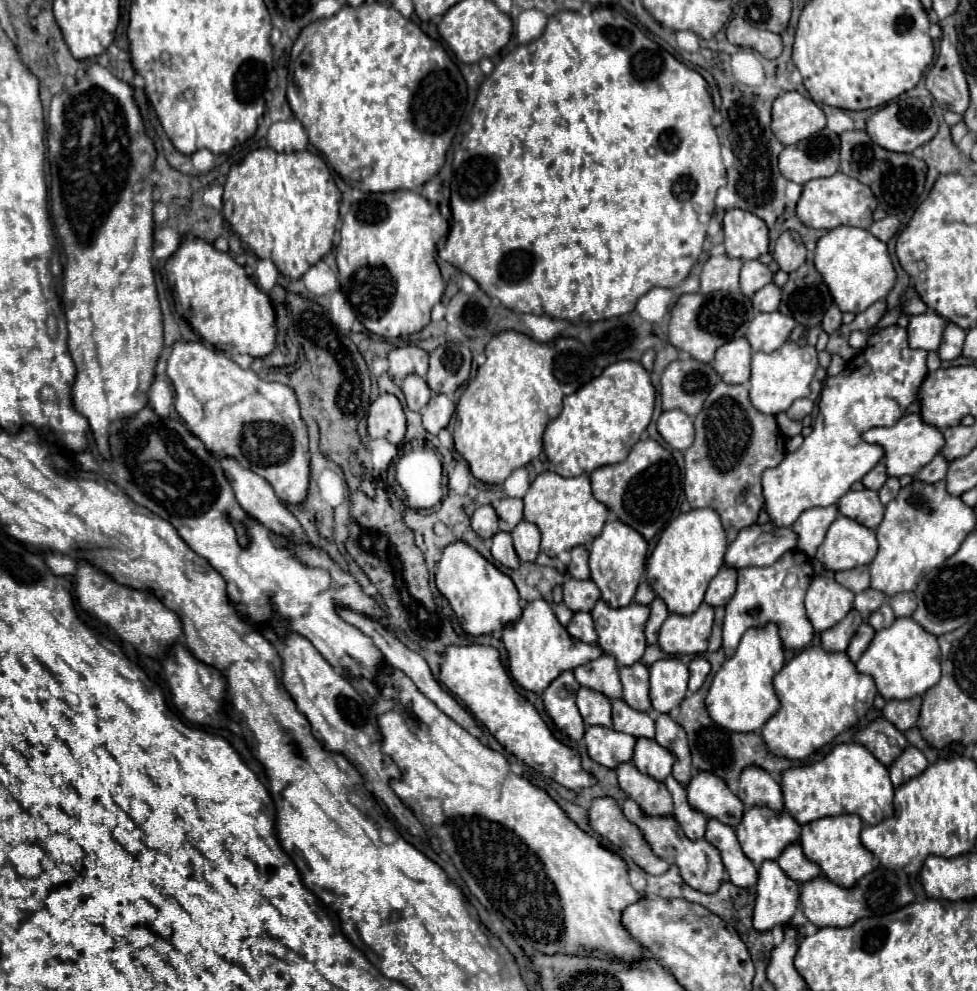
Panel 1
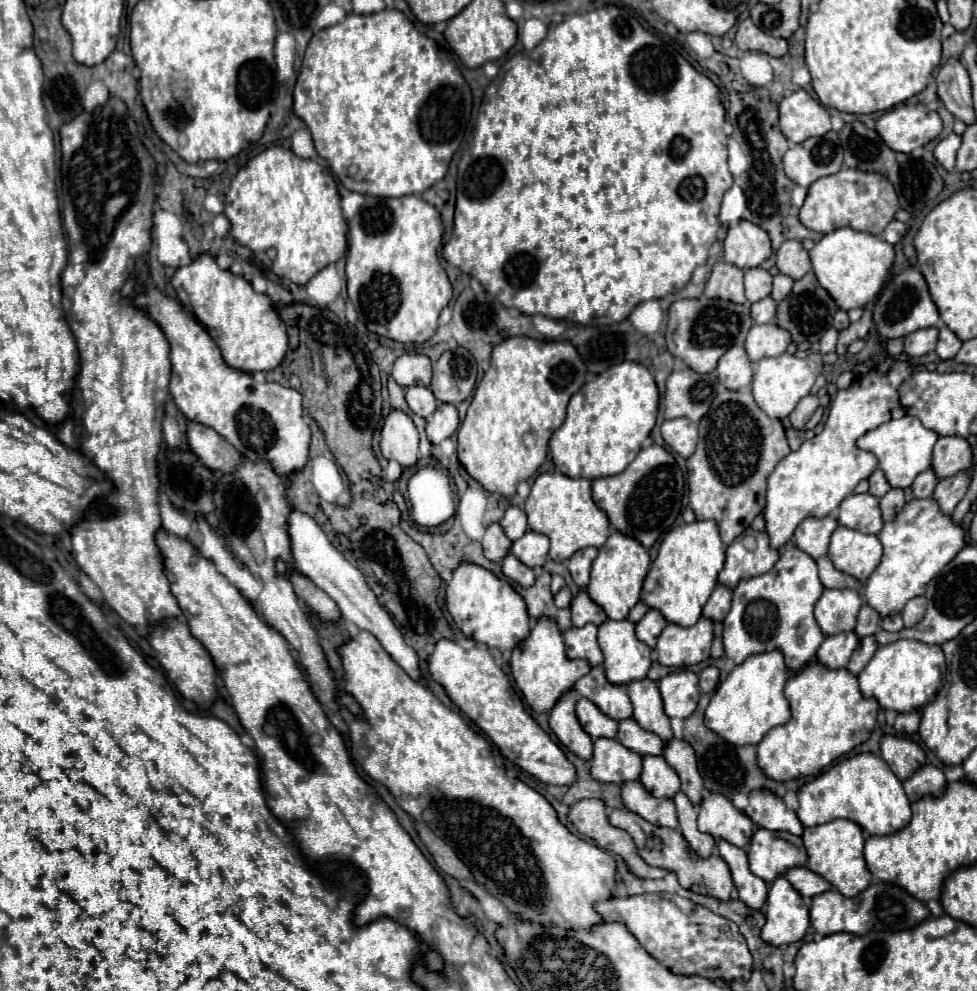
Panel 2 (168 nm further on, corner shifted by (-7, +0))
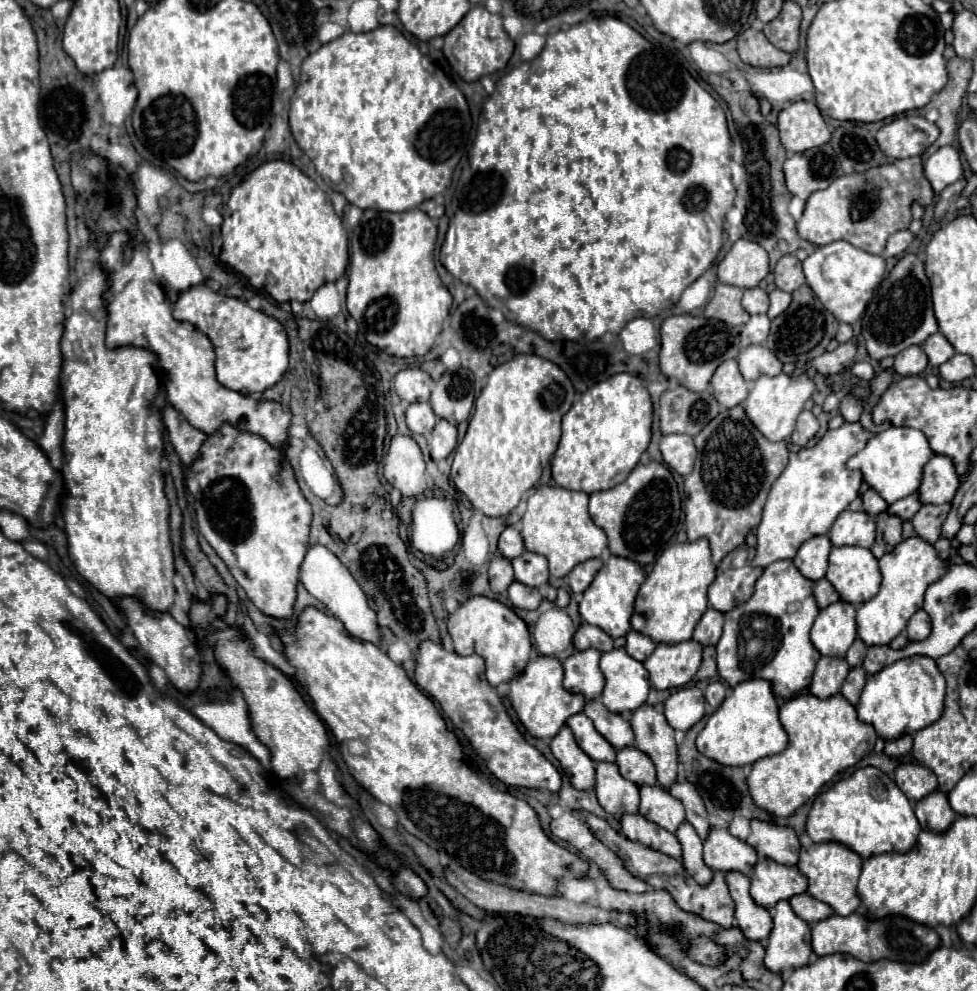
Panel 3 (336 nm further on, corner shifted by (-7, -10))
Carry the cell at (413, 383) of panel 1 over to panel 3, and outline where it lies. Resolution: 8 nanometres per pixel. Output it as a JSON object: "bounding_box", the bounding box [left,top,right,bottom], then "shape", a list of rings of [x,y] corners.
{"bounding_box":[406,403,438,437],"shape":[[[410,403],[406,409],[406,423],[412,433],[420,433],[428,437],[436,425],[436,419],[438,417],[434,415],[430,403]]]}

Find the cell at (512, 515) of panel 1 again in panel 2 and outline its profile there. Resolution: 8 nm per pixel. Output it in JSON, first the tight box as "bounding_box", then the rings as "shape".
{"bounding_box":[500,505,528,541],"shape":[[[510,505],[500,521],[506,537],[510,537],[510,541],[516,541],[518,537],[522,537],[528,529],[528,519],[526,519],[526,513],[516,507],[516,505]]]}

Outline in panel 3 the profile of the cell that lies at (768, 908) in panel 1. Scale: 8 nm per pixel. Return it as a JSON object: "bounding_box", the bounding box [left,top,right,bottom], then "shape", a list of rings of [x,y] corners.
{"bounding_box":[766,901,812,973],"shape":[[[778,901],[774,905],[772,919],[774,925],[766,947],[766,967],[770,971],[782,973],[808,963],[812,953],[808,923],[792,911],[788,901]]]}

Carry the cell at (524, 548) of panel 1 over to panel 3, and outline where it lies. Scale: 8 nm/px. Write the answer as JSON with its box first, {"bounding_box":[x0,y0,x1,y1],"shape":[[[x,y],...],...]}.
{"bounding_box":[512,551,548,587],"shape":[[[524,551],[520,557],[516,557],[512,561],[514,565],[514,577],[516,581],[530,585],[530,587],[540,587],[544,583],[548,583],[548,563],[544,555],[532,553],[532,551]]]}

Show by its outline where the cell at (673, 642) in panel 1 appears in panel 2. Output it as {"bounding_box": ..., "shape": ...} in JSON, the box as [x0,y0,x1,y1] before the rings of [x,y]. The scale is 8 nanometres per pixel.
{"bounding_box":[656,617,712,667],"shape":[[[700,617],[692,627],[680,627],[668,623],[656,643],[656,661],[664,667],[690,667],[710,657],[712,645],[712,621]]]}

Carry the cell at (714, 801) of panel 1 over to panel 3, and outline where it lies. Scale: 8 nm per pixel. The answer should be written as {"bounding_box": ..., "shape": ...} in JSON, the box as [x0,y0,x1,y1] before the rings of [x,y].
{"bounding_box":[704,827,758,877],"shape":[[[712,827],[704,841],[704,861],[712,871],[742,871],[750,877],[750,867],[758,861],[754,847],[730,835],[728,829]]]}

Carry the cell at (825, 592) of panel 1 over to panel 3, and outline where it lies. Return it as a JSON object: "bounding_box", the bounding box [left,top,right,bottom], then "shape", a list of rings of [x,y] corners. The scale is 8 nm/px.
{"bounding_box":[810,601,856,655],"shape":[[[838,601],[820,609],[810,639],[820,655],[846,655],[856,639],[856,607],[848,601]]]}

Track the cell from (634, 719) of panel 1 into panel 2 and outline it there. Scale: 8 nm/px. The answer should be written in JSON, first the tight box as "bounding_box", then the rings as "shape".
{"bounding_box":[616,719,662,757],"shape":[[[624,719],[618,723],[618,737],[616,739],[622,745],[626,745],[626,749],[638,753],[640,757],[662,753],[660,737],[650,731],[644,731],[634,719]]]}

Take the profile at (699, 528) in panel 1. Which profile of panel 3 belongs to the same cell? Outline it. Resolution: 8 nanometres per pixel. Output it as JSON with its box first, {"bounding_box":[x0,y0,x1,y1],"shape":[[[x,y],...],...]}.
{"bounding_box":[632,539,716,643],"shape":[[[708,539],[674,543],[656,559],[652,573],[642,583],[634,615],[632,629],[646,633],[656,643],[680,643],[692,637],[698,619],[708,609],[708,587],[716,579],[716,565],[712,563]]]}

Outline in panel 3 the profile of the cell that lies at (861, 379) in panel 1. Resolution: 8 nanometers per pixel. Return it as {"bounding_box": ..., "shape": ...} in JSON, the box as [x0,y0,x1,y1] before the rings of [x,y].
{"bounding_box":[752,423,874,567],"shape":[[[844,423],[836,431],[826,431],[812,449],[790,453],[790,463],[774,481],[764,505],[762,521],[756,529],[758,553],[752,561],[754,565],[766,567],[778,559],[792,559],[802,541],[828,533],[836,517],[858,497],[858,489],[862,485],[862,473],[848,469],[846,461],[872,437],[874,433],[866,431],[860,423]]]}

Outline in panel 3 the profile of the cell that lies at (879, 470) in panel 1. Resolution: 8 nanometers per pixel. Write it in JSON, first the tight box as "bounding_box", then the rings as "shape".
{"bounding_box":[862,489,888,515],"shape":[[[868,489],[868,491],[862,495],[862,501],[864,501],[864,511],[870,513],[870,515],[878,515],[878,513],[882,513],[884,509],[888,509],[888,503],[886,503],[874,489]]]}

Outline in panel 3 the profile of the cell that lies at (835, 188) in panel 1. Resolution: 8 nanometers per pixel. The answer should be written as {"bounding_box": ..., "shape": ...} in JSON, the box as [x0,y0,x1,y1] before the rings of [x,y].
{"bounding_box":[796,157,934,255],"shape":[[[920,157],[900,159],[888,163],[886,167],[864,171],[862,175],[842,175],[834,179],[828,189],[810,195],[796,229],[802,239],[814,245],[828,245],[832,241],[844,239],[858,249],[882,255],[886,239],[900,229],[908,229],[912,221],[910,203],[918,201],[928,205],[932,197],[934,191],[924,177]]]}

